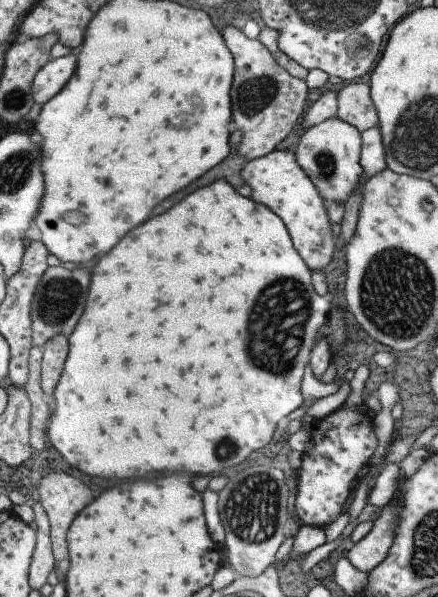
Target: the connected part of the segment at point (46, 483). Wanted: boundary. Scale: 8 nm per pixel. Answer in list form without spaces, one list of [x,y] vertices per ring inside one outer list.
[[[50,472],[45,475],[40,481],[38,490],[40,493],[40,502],[50,519],[54,556],[57,562],[65,561],[65,559],[69,559],[67,531],[72,527],[73,520],[78,516],[77,513],[81,513],[81,509],[85,509],[95,499],[93,491],[79,477],[73,477],[73,475],[63,472]]]

